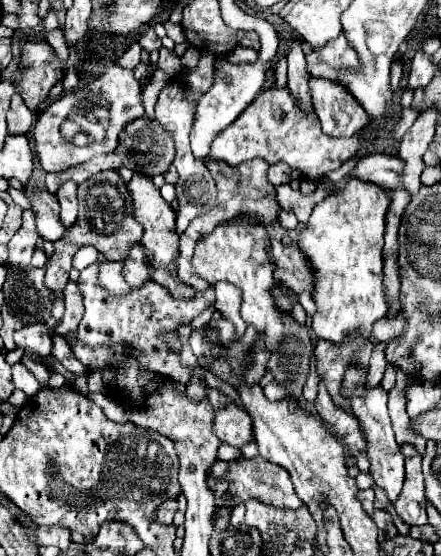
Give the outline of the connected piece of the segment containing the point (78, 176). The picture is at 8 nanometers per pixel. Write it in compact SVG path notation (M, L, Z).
M147 115L141 117L141 119L135 119L131 121L129 125L125 125L125 129L119 133L119 145L113 153L109 155L103 155L103 157L95 157L87 163L82 163L75 167L71 167L63 172L57 173L59 177L59 185L65 181L74 181L77 184L82 183L85 179L89 179L91 175L99 173L99 171L105 171L105 169L121 169L121 167L127 167L127 169L135 169L135 171L157 171L161 175L167 173L167 169L171 167L173 163L173 139L167 135L167 131L163 129L161 123L157 123L155 119L149 119Z

